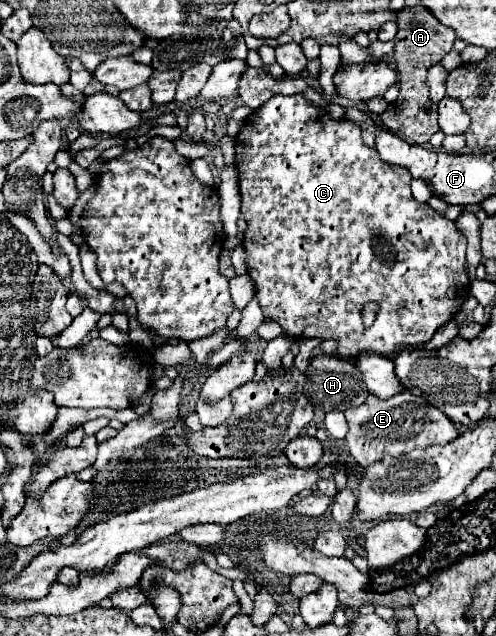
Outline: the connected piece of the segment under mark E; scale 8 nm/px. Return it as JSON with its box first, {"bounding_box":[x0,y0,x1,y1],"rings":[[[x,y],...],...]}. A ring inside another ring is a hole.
{"bounding_box":[345,391,459,467],"rings":[[[401,391],[391,399],[379,399],[375,395],[369,395],[363,405],[345,411],[345,417],[349,423],[349,433],[345,441],[351,457],[361,467],[367,467],[367,463],[381,459],[383,455],[403,455],[411,449],[443,445],[459,437],[459,429],[455,427],[455,423],[451,423],[447,415],[443,415],[443,411],[433,407],[427,399],[411,395],[409,391]],[[427,415],[433,415],[433,421],[429,421]]]}

